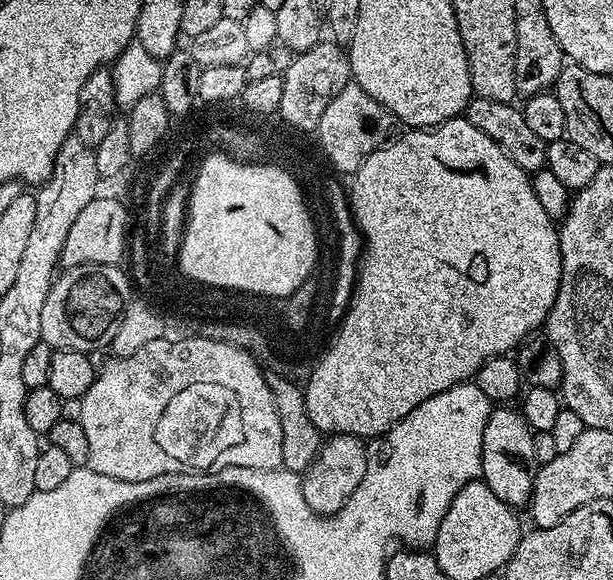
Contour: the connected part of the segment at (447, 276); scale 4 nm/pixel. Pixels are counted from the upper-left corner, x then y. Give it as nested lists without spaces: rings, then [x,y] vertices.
[[[466,118],[448,120],[436,128],[408,130],[405,133],[405,136],[397,135],[383,148],[374,150],[374,154],[370,154],[370,158],[366,158],[366,162],[362,162],[360,169],[351,177],[351,212],[363,237],[358,279],[352,291],[351,304],[344,314],[340,341],[337,341],[330,354],[326,354],[325,362],[319,363],[317,370],[303,385],[306,414],[310,414],[310,422],[314,422],[322,434],[361,438],[383,436],[399,420],[406,418],[410,410],[422,406],[426,398],[434,398],[434,394],[442,394],[442,390],[450,390],[450,386],[455,384],[471,381],[487,360],[519,348],[527,336],[545,327],[550,310],[558,298],[558,286],[562,282],[560,233],[557,221],[546,214],[546,209],[534,195],[531,175],[514,166],[502,146],[498,146],[490,134],[482,134],[482,130],[478,130],[478,126]]]

